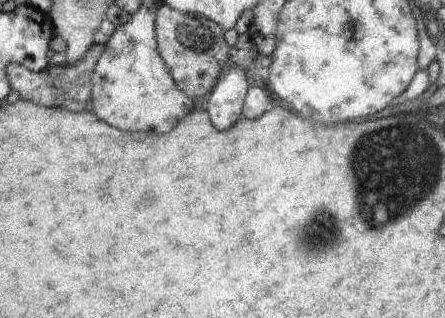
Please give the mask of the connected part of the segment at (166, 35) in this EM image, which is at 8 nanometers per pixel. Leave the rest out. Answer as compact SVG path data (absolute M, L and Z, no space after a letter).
M168 5L157 10L155 33L158 53L177 88L190 99L210 95L220 72L230 61L225 32L220 25L202 15L181 13Z

